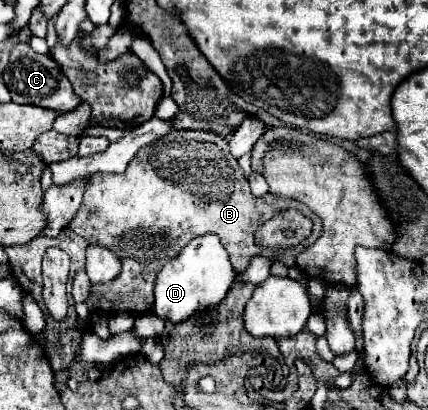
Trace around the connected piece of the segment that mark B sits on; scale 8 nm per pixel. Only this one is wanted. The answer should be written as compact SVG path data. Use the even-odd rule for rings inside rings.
M177 130L175 134L167 134L167 138L143 146L121 174L93 174L91 182L87 184L83 204L67 228L83 236L89 244L105 246L118 254L123 260L122 270L115 282L91 286L85 302L89 308L89 318L79 318L75 328L65 332L61 348L47 352L51 368L59 372L75 360L81 338L89 330L91 318L97 312L143 314L151 310L153 282L159 270L165 262L175 258L183 246L195 238L195 234L217 234L229 252L235 272L243 272L253 256L278 259L286 267L296 265L296 258L303 248L313 244L321 235L322 222L319 218L313 222L311 235L299 246L271 252L253 242L259 222L263 224L267 218L279 212L281 206L295 208L295 204L301 202L279 200L271 193L255 198L249 192L249 182L243 176L241 166L229 152L227 140L205 130ZM143 236L153 240L143 240ZM107 294L111 294L111 298L107 298Z

